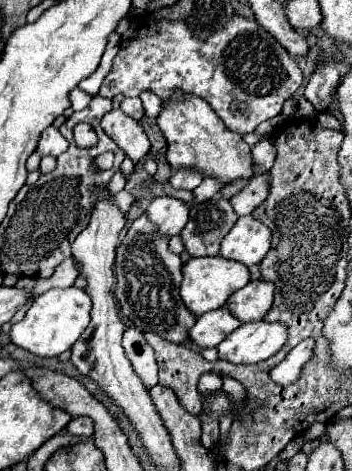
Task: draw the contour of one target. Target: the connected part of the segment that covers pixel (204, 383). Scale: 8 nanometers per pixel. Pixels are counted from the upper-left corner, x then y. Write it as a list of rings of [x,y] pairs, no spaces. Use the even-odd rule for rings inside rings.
[[[206,373],[200,377],[198,390],[201,393],[212,393],[222,389],[222,379],[214,373]]]

